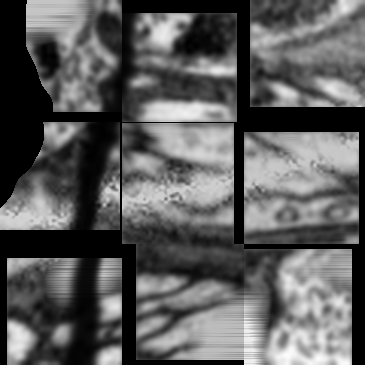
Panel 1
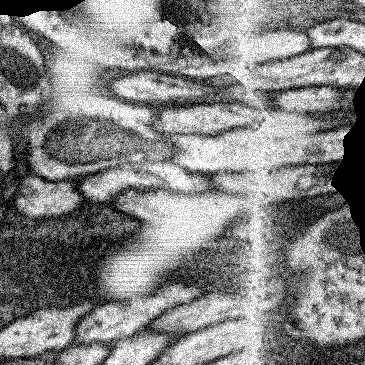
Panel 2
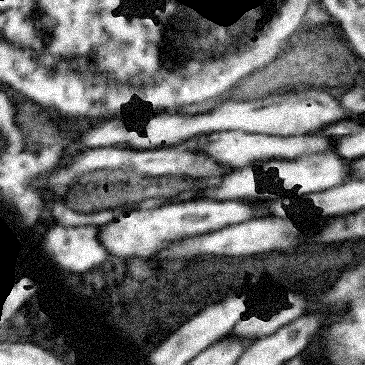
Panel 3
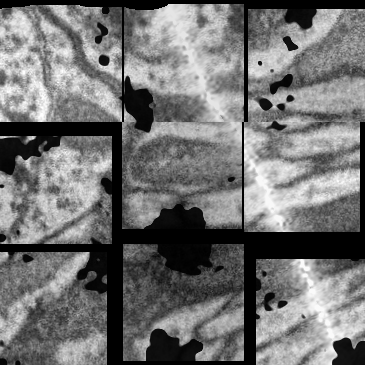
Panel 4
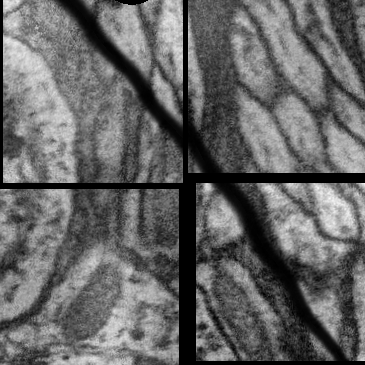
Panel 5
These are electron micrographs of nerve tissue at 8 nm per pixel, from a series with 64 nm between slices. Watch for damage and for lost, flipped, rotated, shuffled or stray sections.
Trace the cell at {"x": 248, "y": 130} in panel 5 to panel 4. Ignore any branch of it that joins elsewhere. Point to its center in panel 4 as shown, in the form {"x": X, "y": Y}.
{"x": 270, "y": 321}

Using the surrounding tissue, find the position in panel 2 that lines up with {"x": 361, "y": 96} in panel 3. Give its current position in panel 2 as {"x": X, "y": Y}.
{"x": 341, "y": 28}

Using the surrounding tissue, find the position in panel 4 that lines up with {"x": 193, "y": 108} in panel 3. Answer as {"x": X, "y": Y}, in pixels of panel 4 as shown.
{"x": 259, "y": 85}

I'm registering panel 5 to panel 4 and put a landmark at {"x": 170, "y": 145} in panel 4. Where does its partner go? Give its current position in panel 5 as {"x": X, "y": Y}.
{"x": 141, "y": 231}

